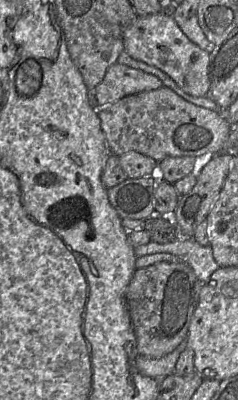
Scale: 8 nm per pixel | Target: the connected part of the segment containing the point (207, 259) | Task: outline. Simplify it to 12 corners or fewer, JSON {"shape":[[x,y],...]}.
{"shape":[[190,237],[134,247],[137,257],[176,255],[202,282],[219,268],[210,245]]}

